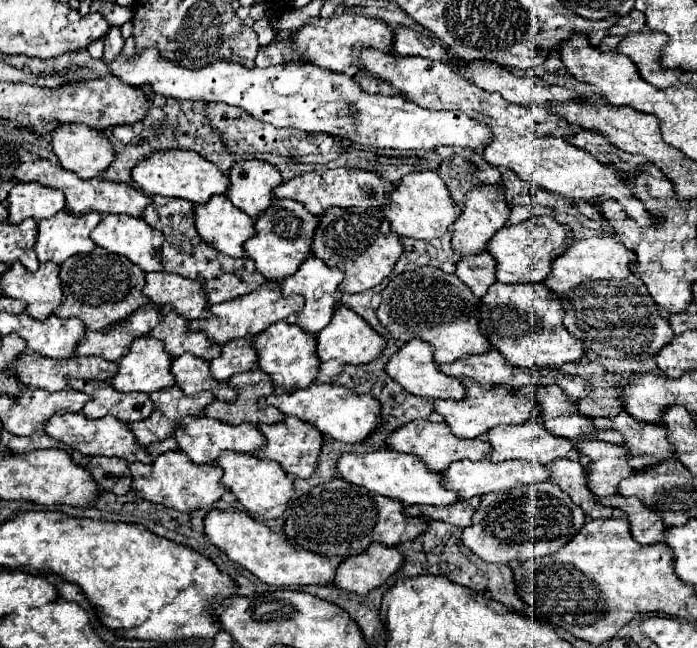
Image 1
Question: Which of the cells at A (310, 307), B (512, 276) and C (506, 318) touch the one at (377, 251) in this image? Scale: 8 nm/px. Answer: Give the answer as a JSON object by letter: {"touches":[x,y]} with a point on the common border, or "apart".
{"A":{"touches":[332,266]},"B":"apart","C":"apart"}

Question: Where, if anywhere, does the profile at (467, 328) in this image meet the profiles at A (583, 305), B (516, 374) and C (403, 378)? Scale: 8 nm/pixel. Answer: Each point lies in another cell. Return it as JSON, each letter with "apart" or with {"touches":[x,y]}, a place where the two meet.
{"A":"apart","B":{"touches":[464,357]},"C":{"touches":[427,343]}}

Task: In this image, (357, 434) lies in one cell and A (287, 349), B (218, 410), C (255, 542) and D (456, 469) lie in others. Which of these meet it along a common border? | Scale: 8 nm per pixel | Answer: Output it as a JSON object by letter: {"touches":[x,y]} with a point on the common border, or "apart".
{"A":{"touches":[297,389]},"B":{"touches":[270,406]},"C":"apart","D":"apart"}

